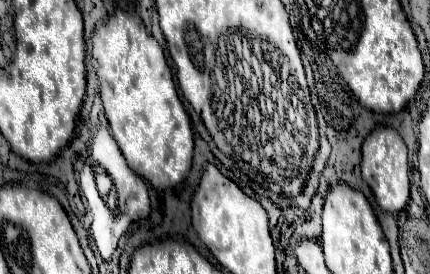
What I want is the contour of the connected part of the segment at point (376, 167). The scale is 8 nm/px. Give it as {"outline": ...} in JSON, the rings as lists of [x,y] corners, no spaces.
{"outline":[[[378,126],[366,136],[362,144],[362,178],[370,184],[384,212],[396,214],[406,208],[410,200],[410,168],[408,168],[408,150],[398,130]]]}

